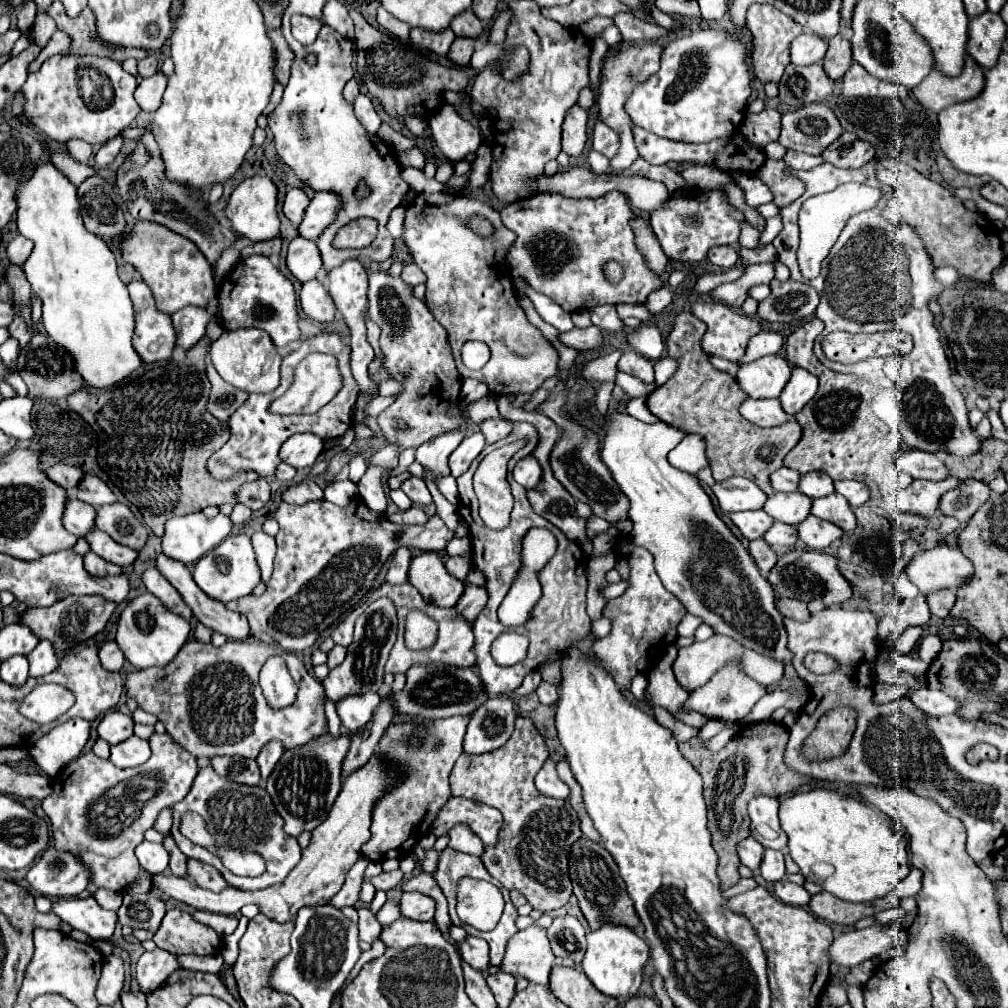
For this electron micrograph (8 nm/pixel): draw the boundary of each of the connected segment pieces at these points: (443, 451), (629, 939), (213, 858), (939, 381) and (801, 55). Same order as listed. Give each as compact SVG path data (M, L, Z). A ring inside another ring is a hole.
M450 432L448 436L440 436L432 440L432 444L422 444L416 450L416 462L420 462L424 468L428 468L432 474L448 476L448 456L458 448L458 444L464 440L462 432Z
M604 922L598 930L588 934L588 950L582 962L584 974L604 994L614 998L630 998L642 984L642 966L650 956L648 944L628 926Z
M206 766L198 772L188 796L184 800L176 802L172 806L172 810L174 810L174 826L171 827L170 834L176 840L178 848L188 858L196 858L200 862L208 862L214 868L218 868L222 872L222 876L232 886L236 886L240 890L258 890L258 888L278 884L300 862L300 846L294 836L288 836L284 832L284 820L276 812L270 794L262 786L246 786L246 784L236 784L230 780L224 780L222 776L216 776L216 772L212 772L210 766ZM186 812L196 812L204 818L206 828L216 838L218 846L238 848L238 850L246 850L246 852L258 852L266 862L266 872L260 876L254 876L254 878L252 876L234 876L216 854L208 852L206 848L202 848L198 844L192 844L188 838L184 838L180 834L180 820Z
M876 160L868 162L866 166L862 166L862 168L858 168L858 170L840 170L840 168L834 168L832 164L826 164L826 162L820 164L820 166L816 166L816 168L812 168L812 170L806 170L806 172L796 172L796 170L790 170L790 168L788 168L788 172L792 172L794 176L800 176L800 180L804 180L806 192L804 192L798 200L794 200L788 208L782 208L782 210L780 210L782 224L784 224L784 226L782 226L782 230L778 232L778 236L774 238L772 244L774 244L774 248L778 250L778 260L790 268L792 280L798 280L798 282L804 282L804 284L814 286L816 292L818 292L818 296L820 296L820 304L818 304L818 308L816 308L816 316L826 324L826 328L824 328L824 332L816 338L816 344L814 344L814 352L816 352L818 360L820 360L824 366L834 368L836 372L854 372L854 374L864 376L866 380L882 382L884 388L898 388L898 392L900 392L900 408L902 408L902 418L904 418L902 428L900 428L900 432L902 432L902 436L904 436L904 444L908 444L908 446L912 446L912 448L918 448L918 450L926 450L926 452L946 450L946 452L952 452L952 454L958 454L958 456L964 456L964 454L970 456L970 454L974 454L974 452L980 448L982 438L978 438L978 436L974 434L974 430L970 428L968 414L966 414L966 404L964 404L964 394L962 394L960 388L952 382L950 362L948 362L948 358L946 358L946 354L944 354L944 348L942 348L942 342L940 342L940 332L938 332L936 326L934 326L934 316L932 316L932 312L928 310L928 302L930 302L932 298L938 298L940 292L944 290L944 286L938 284L938 282L934 280L934 276L932 276L934 266L932 266L932 262L930 262L930 256L928 256L922 240L920 240L916 234L912 234L912 230L910 230L908 226L896 228L896 226L888 224L886 220L882 222L880 212L882 212L882 208L884 208L884 204L886 204L884 198L892 196L892 190L886 188L886 186L880 188L880 182L878 182L876 176L874 176L874 164L876 164ZM844 182L862 182L862 184L880 188L884 196L882 196L882 200L880 200L872 210L866 210L866 212L860 212L860 214L852 216L852 224L846 224L846 226L844 226L844 230L842 230L842 234L840 234L840 240L838 240L838 242L834 244L834 248L832 248L832 254L826 256L826 260L824 260L824 264L822 264L820 276L814 278L814 280L806 280L806 278L800 274L798 262L796 262L796 250L798 250L798 210L800 210L800 206L802 206L802 202L804 202L806 198L810 198L810 196L814 196L814 194L828 192L830 188L836 188L836 186L840 186L840 184L844 184ZM894 328L898 328L898 330L902 330L902 332L908 332L908 334L912 336L912 340L914 340L914 350L912 350L910 354L906 354L906 356L896 358L896 364L902 362L902 364L906 364L908 368L898 368L898 366L896 366L896 368L894 368L896 372L892 372L894 378L890 378L890 374L888 374L886 368L884 368L888 360L882 360L882 368L880 368L880 366L874 368L872 362L870 362L870 364L868 364L868 362L862 362L862 364L850 364L850 366L848 366L848 364L840 364L840 362L828 360L828 358L824 356L822 348L820 348L820 342L822 342L822 338L828 334L828 330L830 330L830 332L832 332L832 330L844 330L844 332L884 332L884 330L894 330Z
M802 32L800 36L796 36L790 46L794 64L820 62L826 56L826 50L828 50L828 42L816 34L810 34L810 32Z

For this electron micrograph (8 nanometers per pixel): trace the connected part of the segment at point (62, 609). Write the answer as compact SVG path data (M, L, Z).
M68 596L68 598L52 604L50 608L40 608L40 610L34 608L34 610L24 612L20 622L30 626L38 638L52 640L52 644L58 652L70 652L72 648L76 648L84 640L102 632L110 620L114 608L116 608L114 602L104 600L100 596L82 596L82 598L80 596L72 596L72 598Z

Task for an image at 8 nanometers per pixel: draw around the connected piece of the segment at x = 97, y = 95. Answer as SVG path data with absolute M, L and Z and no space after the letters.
M56 54L48 58L38 72L28 74L28 80L22 86L26 96L24 116L52 140L68 142L80 138L100 146L118 136L140 114L140 106L132 96L134 90L136 78L110 58Z

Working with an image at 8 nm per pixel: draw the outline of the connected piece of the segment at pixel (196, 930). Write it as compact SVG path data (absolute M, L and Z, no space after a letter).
M172 908L166 912L158 932L154 934L156 946L172 952L172 954L196 954L196 952L212 952L220 950L218 934L196 922L188 912Z

